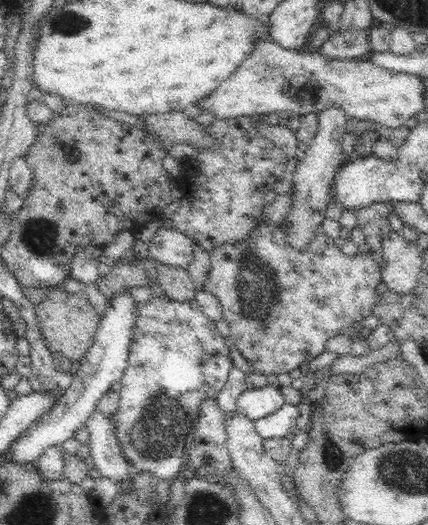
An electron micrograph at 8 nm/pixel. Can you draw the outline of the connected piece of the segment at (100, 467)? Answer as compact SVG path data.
M94 410L88 416L85 422L85 428L89 434L90 448L88 459L91 467L96 468L101 476L111 478L112 480L128 480L124 490L134 491L134 487L130 485L134 472L128 469L129 463L123 456L115 434L115 426L110 416L102 414Z

